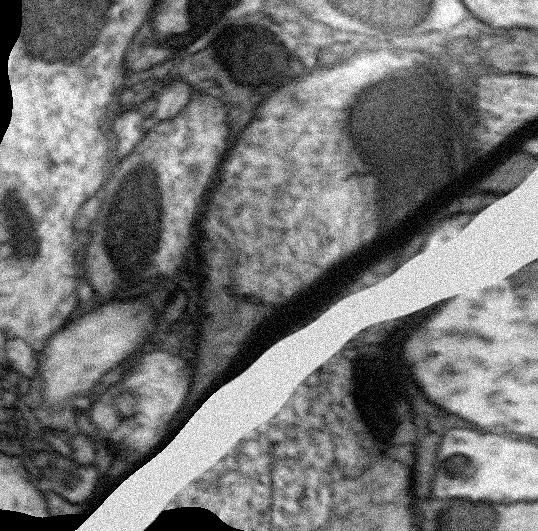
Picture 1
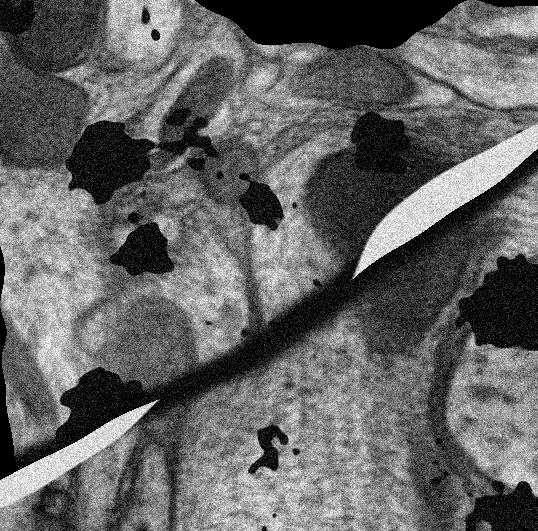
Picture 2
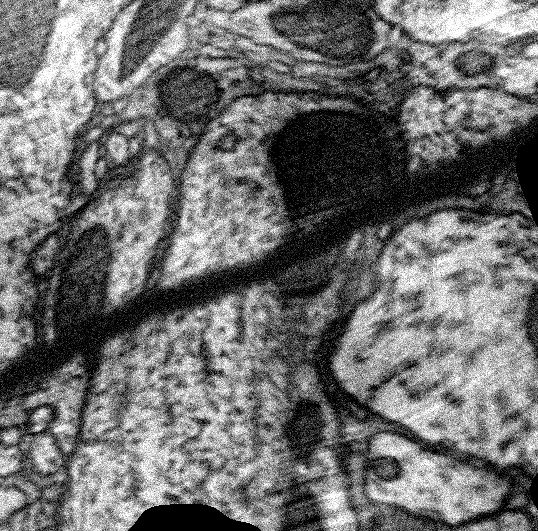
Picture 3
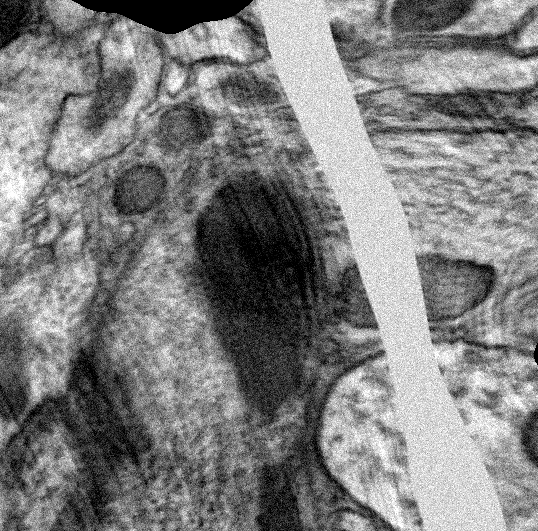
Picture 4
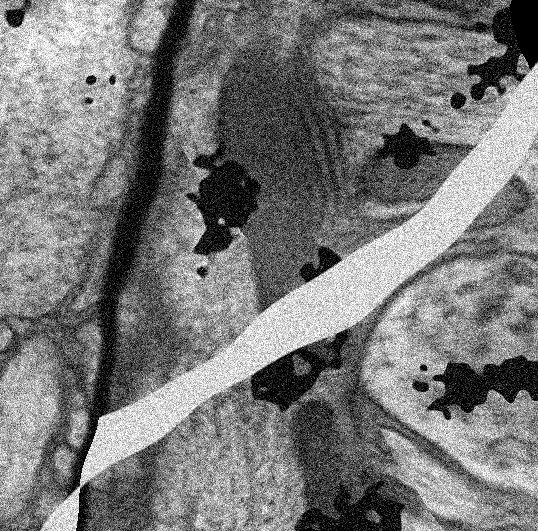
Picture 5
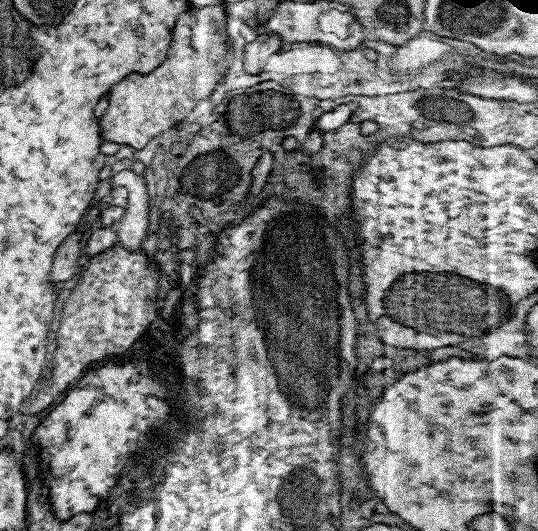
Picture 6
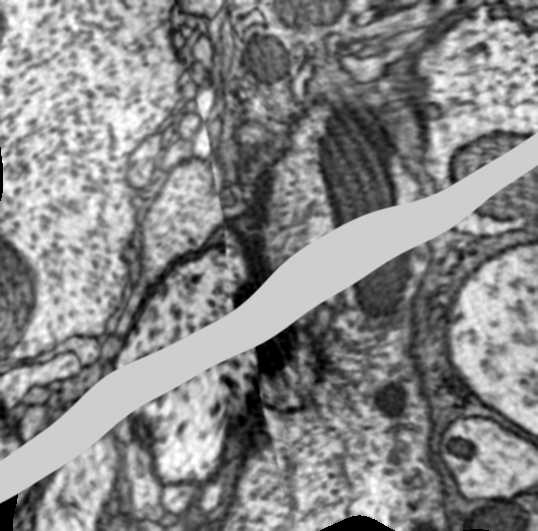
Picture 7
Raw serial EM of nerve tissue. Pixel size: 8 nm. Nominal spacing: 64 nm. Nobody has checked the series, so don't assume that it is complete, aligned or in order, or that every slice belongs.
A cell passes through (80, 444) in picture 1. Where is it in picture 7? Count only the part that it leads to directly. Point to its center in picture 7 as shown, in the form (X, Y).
(146, 489)

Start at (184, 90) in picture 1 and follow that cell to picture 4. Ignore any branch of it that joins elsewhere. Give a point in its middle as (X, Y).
(51, 231)

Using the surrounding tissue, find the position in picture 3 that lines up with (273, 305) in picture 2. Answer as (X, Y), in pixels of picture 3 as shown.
(192, 207)

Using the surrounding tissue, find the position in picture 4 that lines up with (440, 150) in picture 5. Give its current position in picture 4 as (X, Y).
(450, 266)

